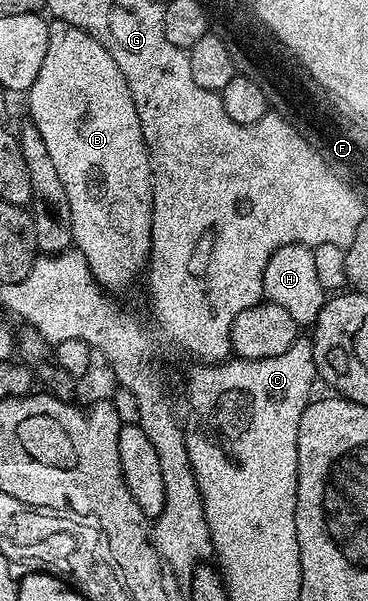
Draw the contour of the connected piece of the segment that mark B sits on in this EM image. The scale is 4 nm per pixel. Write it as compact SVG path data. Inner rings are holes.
M52 19L50 21L49 46L45 60L25 98L27 98L27 108L31 111L31 116L29 116L30 123L34 124L41 134L41 142L45 142L45 150L49 154L49 158L53 158L53 166L65 186L65 194L69 194L69 210L73 210L74 247L85 258L93 278L104 290L123 288L126 284L133 283L138 276L140 279L141 273L146 269L147 260L151 257L151 223L153 222L151 155L147 153L145 138L141 134L141 118L137 118L137 106L133 102L131 91L117 66L117 62L113 62L111 52L105 50L105 46L101 46L101 42L97 42L97 38L93 38L85 30L81 30L72 24L67 24L63 20Z

